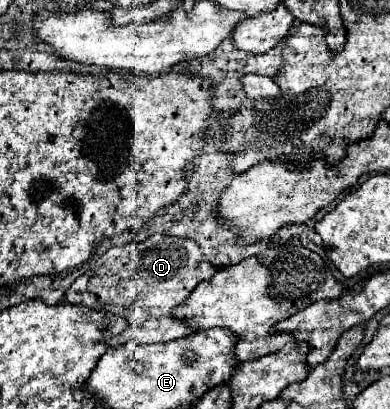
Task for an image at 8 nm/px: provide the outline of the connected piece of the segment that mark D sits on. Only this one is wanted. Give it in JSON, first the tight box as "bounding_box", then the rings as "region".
{"bounding_box":[64,234,216,346],"region":[[[154,234],[144,242],[114,246],[98,256],[92,268],[76,278],[74,284],[66,290],[64,302],[82,304],[92,310],[110,312],[124,318],[128,326],[122,334],[110,338],[110,342],[106,340],[110,346],[118,346],[130,340],[140,344],[170,342],[194,332],[188,324],[174,320],[170,310],[184,302],[202,280],[212,278],[214,272],[216,266],[204,258],[194,240]]]}

